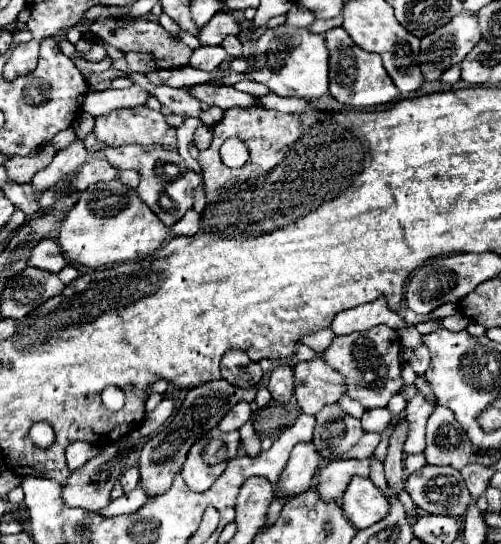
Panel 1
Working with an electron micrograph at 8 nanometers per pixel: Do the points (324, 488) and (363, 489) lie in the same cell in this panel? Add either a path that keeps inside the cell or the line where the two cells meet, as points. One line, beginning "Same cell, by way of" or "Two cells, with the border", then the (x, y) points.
Two cells, with the border (341, 501), (349, 483), (356, 476), (370, 478)

